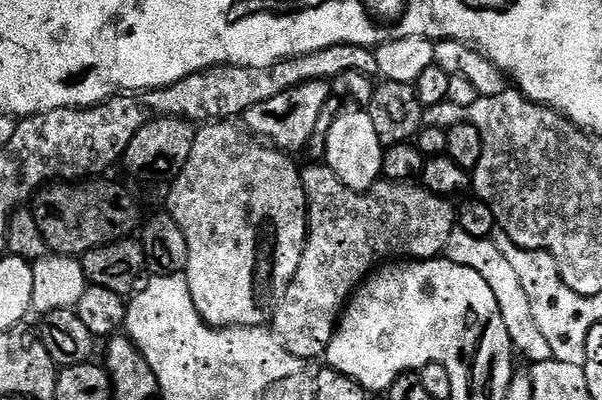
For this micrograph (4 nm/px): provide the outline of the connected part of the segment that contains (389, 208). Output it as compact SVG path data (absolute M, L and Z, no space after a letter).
M310 163L307 169L301 170L302 186L306 192L306 207L308 210L308 232L306 234L306 246L302 252L300 259L300 267L296 271L296 275L292 279L292 283L288 287L288 291L284 295L284 299L280 303L280 307L276 311L272 328L278 337L284 343L284 347L288 347L288 351L292 351L292 355L309 359L309 357L321 358L326 352L328 343L332 339L334 330L337 329L339 318L341 318L347 301L354 296L355 289L362 284L363 281L369 278L375 268L383 263L393 262L395 259L413 259L416 261L428 261L437 258L439 255L445 254L446 244L452 235L452 231L456 227L456 209L453 204L445 197L437 197L432 195L432 191L428 191L420 183L411 183L409 181L388 181L379 179L373 187L365 191L357 189L349 189L346 184L338 178L335 173L330 170L330 166L325 163Z

